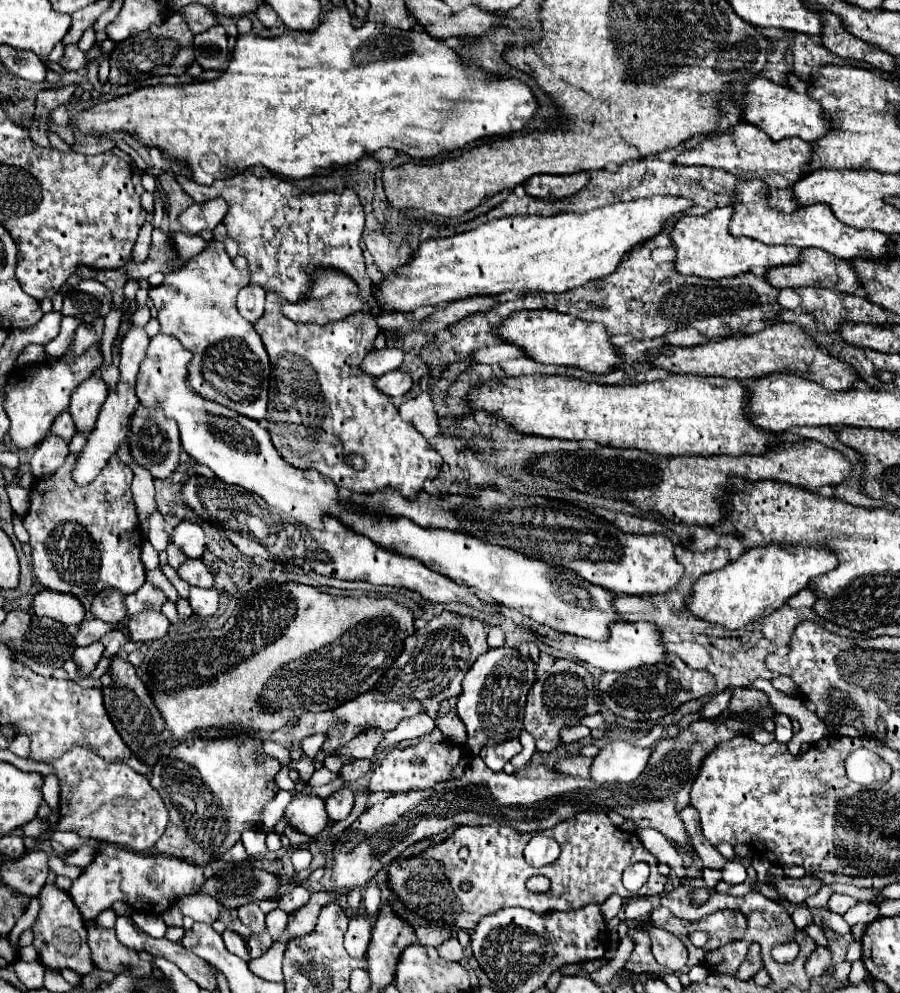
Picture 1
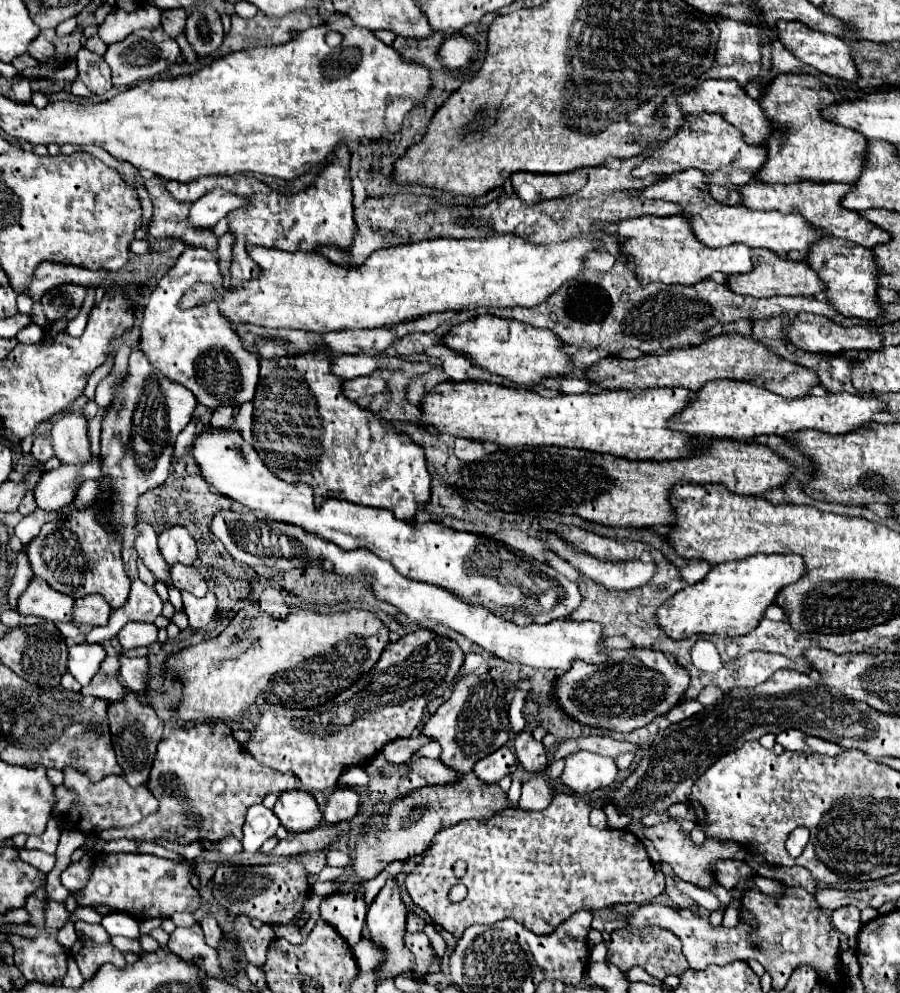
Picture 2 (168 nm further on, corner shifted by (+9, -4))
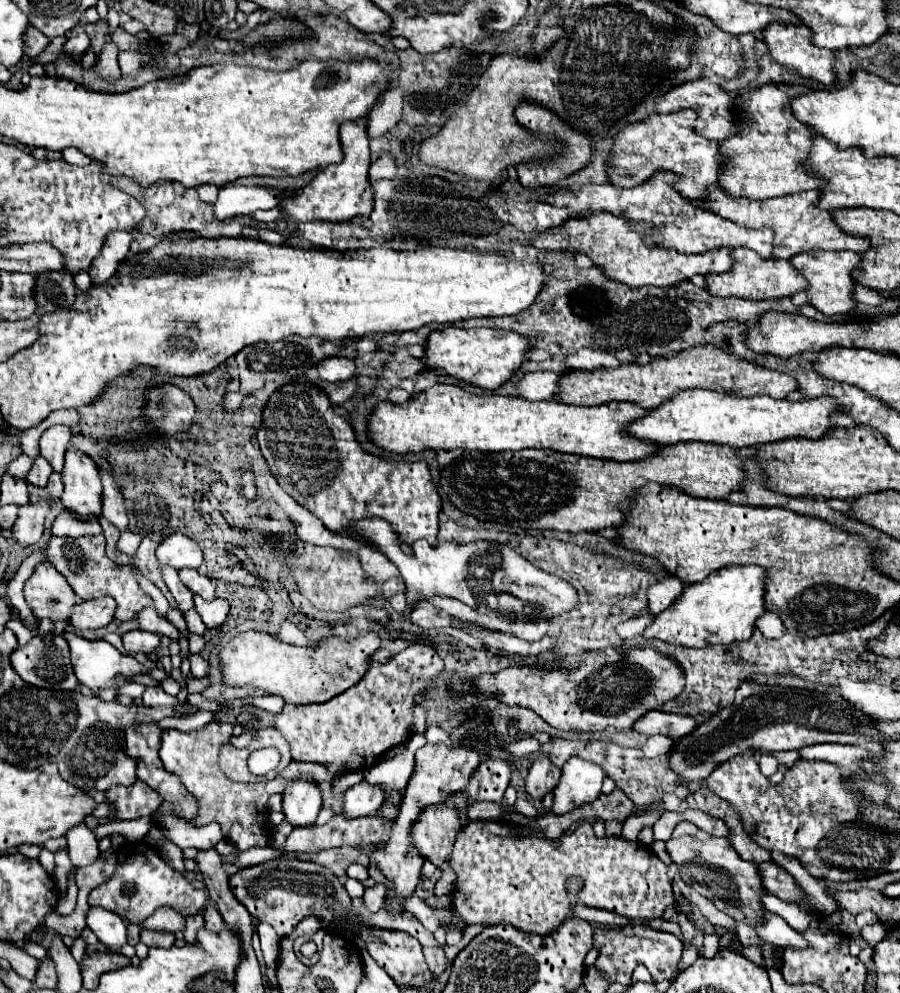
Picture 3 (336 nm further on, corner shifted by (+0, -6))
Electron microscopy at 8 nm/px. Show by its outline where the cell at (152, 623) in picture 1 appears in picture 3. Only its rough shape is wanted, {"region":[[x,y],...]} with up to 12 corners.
{"region":[[129,630],[123,646],[129,654],[155,652],[161,638],[153,632]]}

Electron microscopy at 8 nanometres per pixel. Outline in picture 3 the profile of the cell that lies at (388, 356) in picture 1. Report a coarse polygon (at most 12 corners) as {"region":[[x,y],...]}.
{"region":[[333,356],[317,366],[327,382],[351,380],[357,364],[351,358]]}

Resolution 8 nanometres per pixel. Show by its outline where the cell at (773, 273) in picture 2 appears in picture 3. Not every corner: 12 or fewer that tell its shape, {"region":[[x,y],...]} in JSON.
{"region":[[735,248],[733,272],[705,276],[715,296],[793,296],[807,278],[789,260]]}

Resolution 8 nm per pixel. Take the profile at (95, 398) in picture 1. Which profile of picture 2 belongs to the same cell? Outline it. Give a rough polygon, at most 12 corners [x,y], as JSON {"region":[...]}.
{"region":[[74,412],[52,428],[60,464],[90,460],[86,418]]}

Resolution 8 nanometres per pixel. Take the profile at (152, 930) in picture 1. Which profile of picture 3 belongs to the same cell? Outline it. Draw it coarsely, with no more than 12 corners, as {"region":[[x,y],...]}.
{"region":[[91,908],[87,926],[107,948],[127,942],[127,922]]}

